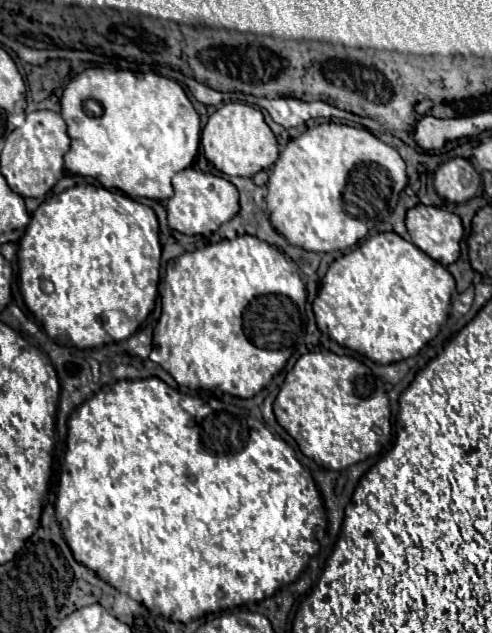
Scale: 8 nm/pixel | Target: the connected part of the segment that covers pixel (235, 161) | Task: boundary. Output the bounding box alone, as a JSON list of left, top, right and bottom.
[202,103,278,177]

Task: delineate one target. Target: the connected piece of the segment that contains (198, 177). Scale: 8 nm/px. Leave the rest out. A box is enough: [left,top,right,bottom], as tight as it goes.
[166,169,240,235]

